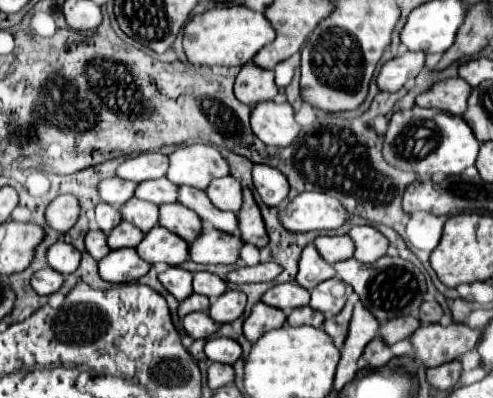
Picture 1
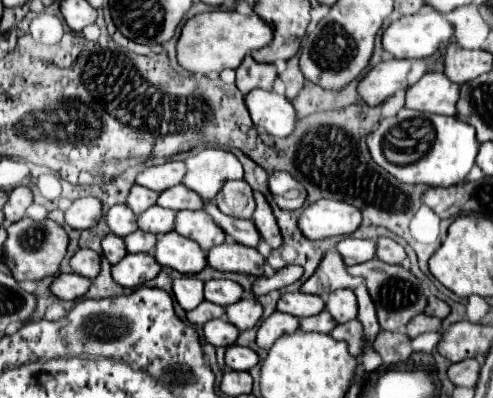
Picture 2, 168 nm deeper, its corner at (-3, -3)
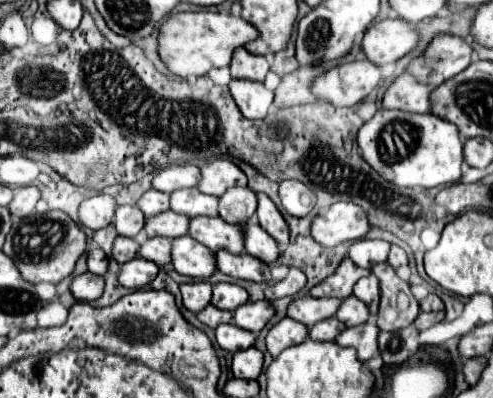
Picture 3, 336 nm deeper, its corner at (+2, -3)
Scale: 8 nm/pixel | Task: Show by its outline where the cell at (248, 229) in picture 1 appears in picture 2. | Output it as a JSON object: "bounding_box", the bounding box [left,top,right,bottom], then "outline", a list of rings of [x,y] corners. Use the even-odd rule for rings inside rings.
{"bounding_box":[252,192,282,248],"outline":[[[254,192],[254,198],[256,198],[258,206],[252,216],[252,222],[256,224],[258,232],[262,234],[262,240],[268,242],[272,248],[278,248],[282,244],[282,236],[280,236],[280,228],[276,224],[276,218],[272,214],[272,208],[262,192]]]}

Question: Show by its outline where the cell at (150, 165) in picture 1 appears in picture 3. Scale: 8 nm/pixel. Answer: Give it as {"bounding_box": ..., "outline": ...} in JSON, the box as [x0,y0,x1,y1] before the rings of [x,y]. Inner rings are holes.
{"bounding_box":[151,164,199,192],"outline":[[[173,164],[167,166],[163,170],[159,170],[153,180],[151,180],[151,188],[159,190],[159,192],[173,192],[175,188],[193,188],[199,180],[199,168],[195,164]]]}

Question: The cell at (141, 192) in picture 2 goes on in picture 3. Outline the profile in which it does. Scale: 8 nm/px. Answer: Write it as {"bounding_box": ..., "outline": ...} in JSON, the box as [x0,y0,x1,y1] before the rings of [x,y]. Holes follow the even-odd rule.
{"bounding_box":[135,190,169,218],"outline":[[[147,190],[135,204],[143,214],[145,218],[147,216],[153,216],[155,212],[163,212],[169,208],[169,194],[163,194],[159,190]]]}

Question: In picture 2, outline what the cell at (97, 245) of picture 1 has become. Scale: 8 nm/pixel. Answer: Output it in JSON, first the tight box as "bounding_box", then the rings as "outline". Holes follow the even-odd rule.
{"bounding_box":[102,234,128,264],"outline":[[[108,234],[102,240],[102,248],[104,248],[104,256],[108,258],[110,264],[118,264],[118,260],[122,260],[128,254],[128,250],[124,248],[124,238],[120,238],[116,234]]]}

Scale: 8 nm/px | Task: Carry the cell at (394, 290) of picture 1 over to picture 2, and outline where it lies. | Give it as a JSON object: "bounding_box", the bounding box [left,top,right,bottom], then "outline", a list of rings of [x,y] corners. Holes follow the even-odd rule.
{"bounding_box":[348,260,426,330],"outline":[[[370,260],[364,264],[350,266],[348,272],[352,276],[364,276],[364,282],[368,286],[368,292],[376,304],[378,310],[378,320],[382,330],[400,330],[404,328],[414,316],[422,314],[426,308],[426,296],[420,292],[420,280],[414,278],[414,274],[402,266],[394,264],[384,264],[382,260]],[[416,288],[416,290],[414,290]]]}

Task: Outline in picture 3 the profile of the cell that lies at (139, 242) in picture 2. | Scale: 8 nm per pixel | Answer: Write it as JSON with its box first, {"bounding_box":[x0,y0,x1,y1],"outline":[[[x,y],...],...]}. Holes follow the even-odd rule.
{"bounding_box":[137,238,171,266],"outline":[[[145,238],[139,244],[137,256],[145,258],[145,260],[153,260],[157,266],[163,266],[171,260],[169,252],[171,252],[171,240],[167,240],[167,238]]]}

